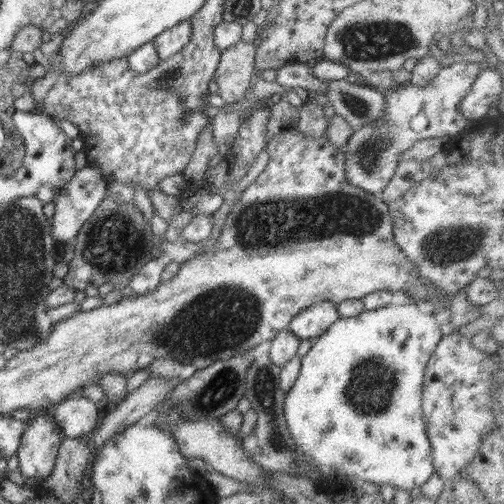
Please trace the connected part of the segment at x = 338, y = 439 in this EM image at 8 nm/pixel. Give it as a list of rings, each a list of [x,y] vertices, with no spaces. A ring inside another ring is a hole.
[[[401,300],[398,303],[383,306],[376,310],[365,310],[359,315],[350,318],[341,317],[334,324],[328,327],[315,340],[312,341],[312,348],[301,358],[301,368],[298,378],[294,385],[286,393],[284,416],[286,424],[296,446],[298,446],[298,454],[302,454],[302,459],[298,459],[300,472],[308,470],[308,468],[316,468],[318,475],[314,477],[314,483],[323,489],[334,492],[342,490],[342,488],[351,487],[352,480],[364,480],[364,482],[372,482],[372,484],[390,484],[396,489],[406,490],[409,492],[412,488],[418,488],[422,484],[428,482],[428,478],[435,474],[434,465],[431,458],[432,447],[426,434],[426,424],[423,418],[423,380],[425,376],[426,365],[435,352],[436,345],[440,342],[442,333],[440,325],[434,318],[432,313],[425,314],[421,312],[416,303],[405,302]]]

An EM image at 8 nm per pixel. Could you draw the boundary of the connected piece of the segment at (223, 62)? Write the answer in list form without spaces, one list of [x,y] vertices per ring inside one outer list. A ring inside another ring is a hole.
[[[243,40],[220,51],[220,64],[213,80],[218,84],[219,95],[228,104],[238,104],[251,89],[255,61],[254,43]]]

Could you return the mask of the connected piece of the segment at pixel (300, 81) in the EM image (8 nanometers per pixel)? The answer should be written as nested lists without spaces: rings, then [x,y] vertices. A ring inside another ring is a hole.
[[[294,63],[285,64],[276,71],[276,81],[281,87],[286,90],[294,88],[303,88],[318,92],[327,92],[329,85],[324,81],[316,79],[312,75],[312,63]]]

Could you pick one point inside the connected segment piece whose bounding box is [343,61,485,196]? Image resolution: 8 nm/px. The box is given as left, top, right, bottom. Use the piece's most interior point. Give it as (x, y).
(372, 152)

